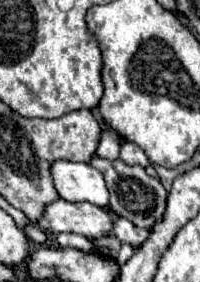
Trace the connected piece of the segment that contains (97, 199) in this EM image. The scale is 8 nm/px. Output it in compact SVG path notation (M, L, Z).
M57 160L51 166L53 184L57 194L69 202L91 202L95 206L109 204L109 192L105 188L103 174L83 162Z

